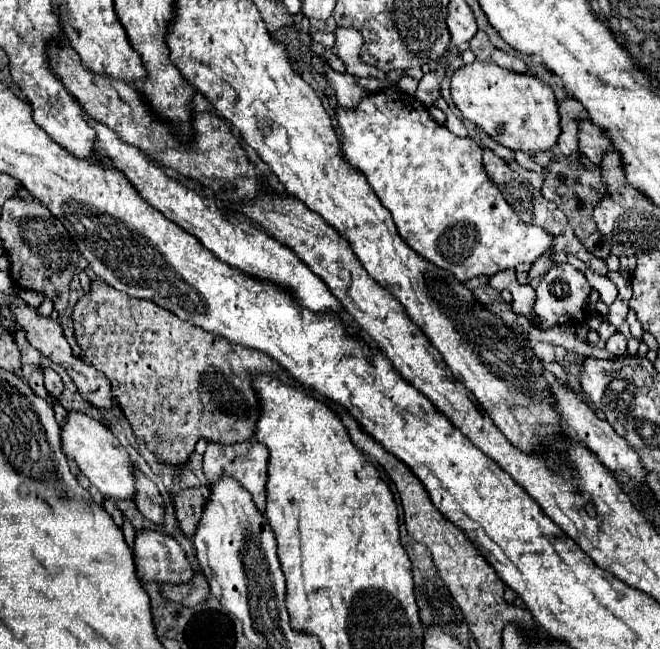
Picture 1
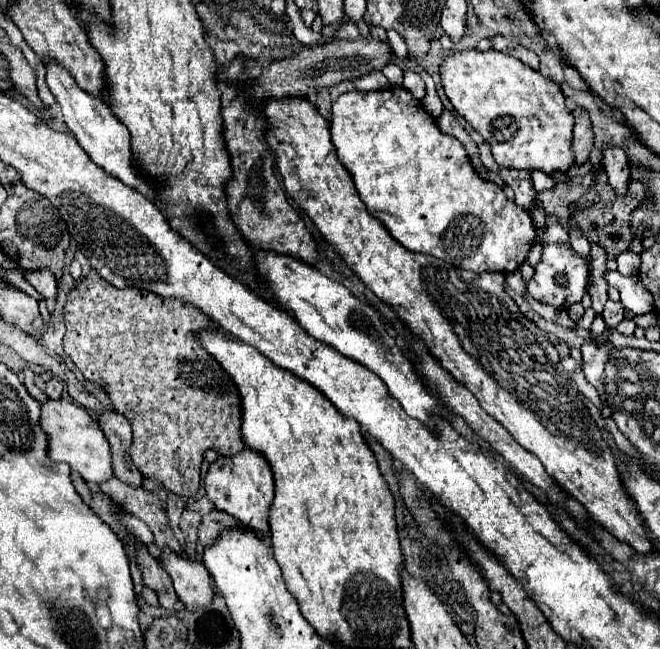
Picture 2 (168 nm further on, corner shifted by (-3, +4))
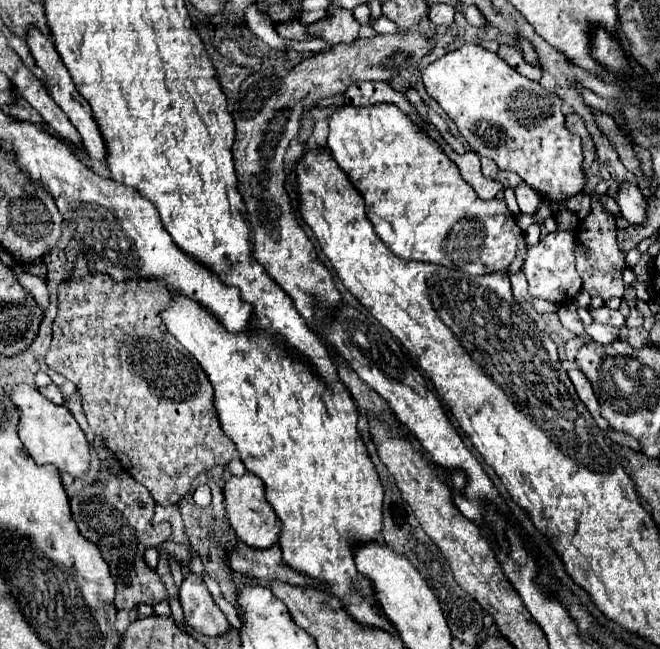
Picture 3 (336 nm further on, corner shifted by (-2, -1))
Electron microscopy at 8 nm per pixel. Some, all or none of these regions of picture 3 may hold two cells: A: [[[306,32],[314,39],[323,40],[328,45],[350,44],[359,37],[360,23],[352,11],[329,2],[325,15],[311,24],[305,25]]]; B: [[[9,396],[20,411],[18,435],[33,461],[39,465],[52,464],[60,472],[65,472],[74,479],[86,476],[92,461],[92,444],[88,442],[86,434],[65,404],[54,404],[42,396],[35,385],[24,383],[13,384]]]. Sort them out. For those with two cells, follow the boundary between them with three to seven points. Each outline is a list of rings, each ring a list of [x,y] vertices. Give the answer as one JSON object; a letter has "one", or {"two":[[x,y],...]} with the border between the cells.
{"A":"one","B":"one"}

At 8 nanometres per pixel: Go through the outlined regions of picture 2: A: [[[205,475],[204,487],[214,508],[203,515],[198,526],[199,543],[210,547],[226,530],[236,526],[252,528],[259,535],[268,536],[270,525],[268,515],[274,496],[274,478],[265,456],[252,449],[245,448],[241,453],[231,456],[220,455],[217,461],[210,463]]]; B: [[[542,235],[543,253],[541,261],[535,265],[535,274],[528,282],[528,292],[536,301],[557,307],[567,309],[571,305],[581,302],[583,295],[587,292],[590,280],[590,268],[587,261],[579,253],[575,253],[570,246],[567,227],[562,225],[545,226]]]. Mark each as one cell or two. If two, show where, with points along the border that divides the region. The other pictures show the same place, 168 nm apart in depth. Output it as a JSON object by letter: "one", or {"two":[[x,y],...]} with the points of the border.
{"A":{"two":[[214,508],[227,512],[235,519],[240,520],[246,527]]},"B":{"two":[[569,244],[552,242],[542,245]]}}

